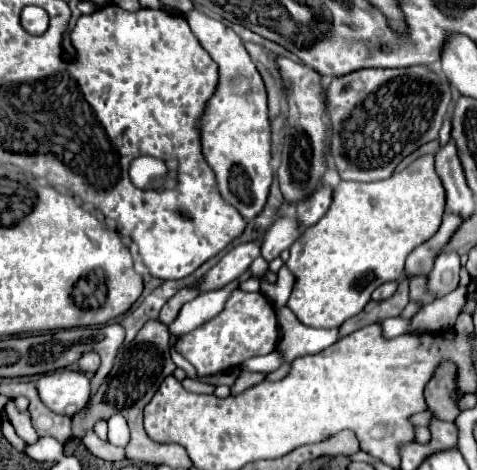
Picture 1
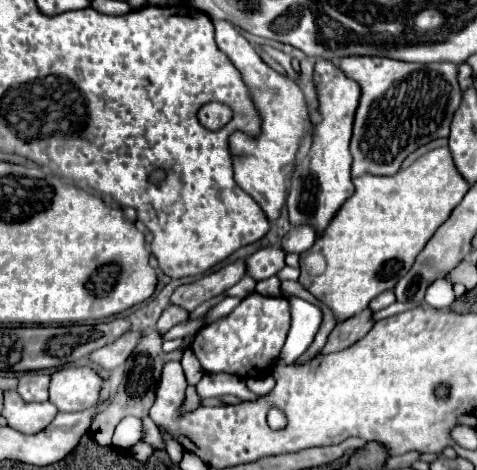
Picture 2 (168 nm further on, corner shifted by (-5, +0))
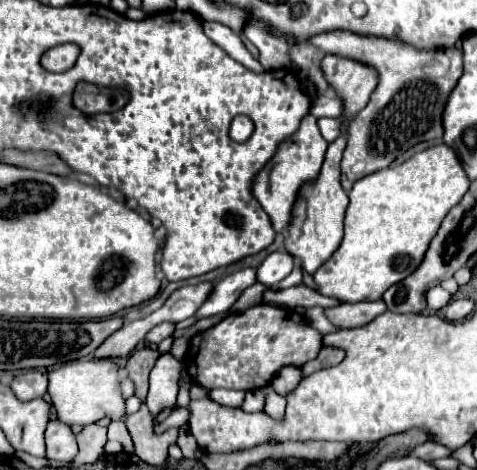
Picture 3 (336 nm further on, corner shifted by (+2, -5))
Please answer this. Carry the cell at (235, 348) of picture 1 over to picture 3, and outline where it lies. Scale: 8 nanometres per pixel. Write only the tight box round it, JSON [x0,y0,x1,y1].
[185,303,321,389]

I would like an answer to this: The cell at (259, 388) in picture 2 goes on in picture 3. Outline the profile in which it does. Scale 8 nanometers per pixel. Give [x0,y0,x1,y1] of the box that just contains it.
[209,389,245,407]

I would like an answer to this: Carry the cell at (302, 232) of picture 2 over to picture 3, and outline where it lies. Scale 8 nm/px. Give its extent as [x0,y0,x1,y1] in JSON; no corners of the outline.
[257,249,293,287]

